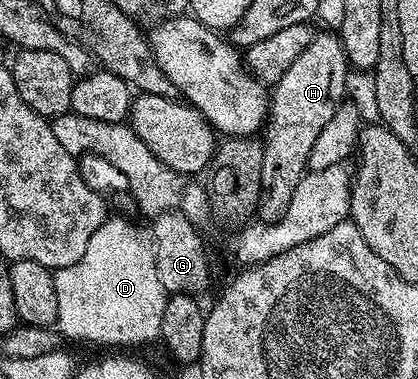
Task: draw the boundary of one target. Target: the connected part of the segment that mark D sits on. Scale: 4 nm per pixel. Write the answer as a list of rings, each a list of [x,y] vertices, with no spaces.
[[[108,216],[103,225],[93,231],[85,255],[69,267],[54,270],[54,274],[57,287],[55,325],[66,340],[68,337],[71,341],[96,341],[99,345],[141,345],[159,337],[161,315],[165,315],[169,294],[161,287],[161,278],[157,275],[155,246],[150,236],[144,230],[142,233],[133,222]]]

